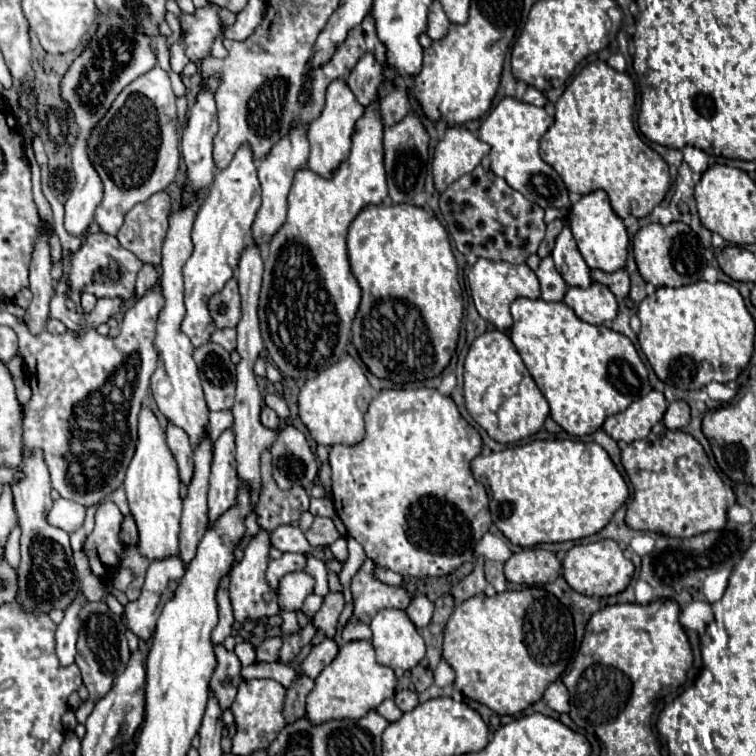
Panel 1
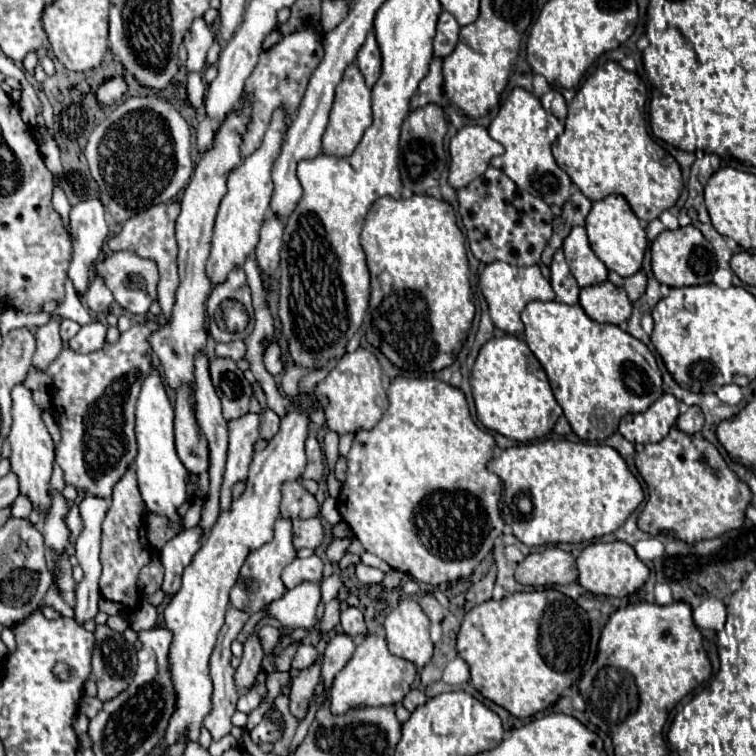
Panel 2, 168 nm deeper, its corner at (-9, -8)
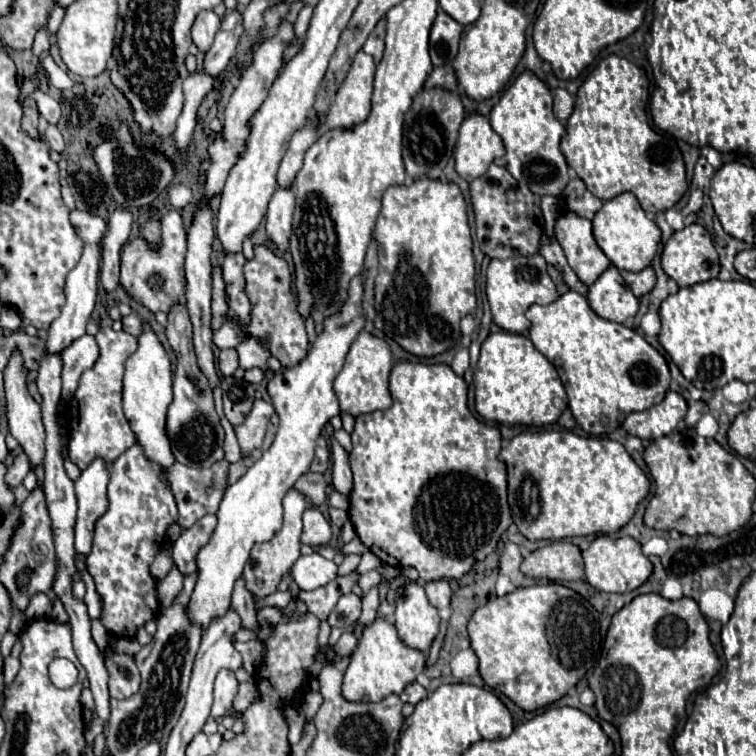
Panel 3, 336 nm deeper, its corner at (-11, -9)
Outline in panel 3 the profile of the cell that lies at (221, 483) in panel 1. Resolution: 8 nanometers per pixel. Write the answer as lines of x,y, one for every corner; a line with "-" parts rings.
255,400
253,410
247,414
245,422
235,426
235,436
237,436
243,458
247,458
251,450
261,448
261,442
263,442
263,436
265,436
265,430
267,430
267,424
273,412
275,410
269,402

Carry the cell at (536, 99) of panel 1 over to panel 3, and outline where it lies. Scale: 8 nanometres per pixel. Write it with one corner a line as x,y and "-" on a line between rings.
557,88
557,90
553,90
553,98
555,98
555,104
553,104
555,116
557,116
561,122
567,122
567,118
569,118
571,112
573,112
573,96
571,96
567,90

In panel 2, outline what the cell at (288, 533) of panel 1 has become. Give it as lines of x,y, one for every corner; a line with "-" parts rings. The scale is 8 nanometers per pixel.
309,517
309,519
293,519
293,531
295,531
295,547
303,549
315,549
323,543
325,531
323,531
323,523
321,517

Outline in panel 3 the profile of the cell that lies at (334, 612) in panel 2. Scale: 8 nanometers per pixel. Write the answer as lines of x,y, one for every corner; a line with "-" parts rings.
351,572
349,576
343,576
343,578
335,578
333,582
317,588
317,590
311,590
311,592
299,592
297,598
301,598
309,612
317,612
317,618
319,620
327,620
327,616
333,612
333,608
337,606
337,600
345,594
345,592
351,592
351,586
357,582
357,572

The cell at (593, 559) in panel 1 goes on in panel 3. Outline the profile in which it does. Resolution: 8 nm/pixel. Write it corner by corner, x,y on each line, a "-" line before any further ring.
597,536
591,546
583,552
585,560
585,580
599,592
633,592
639,588
653,572
653,564
647,556
643,556
639,542
633,538
609,538
609,536

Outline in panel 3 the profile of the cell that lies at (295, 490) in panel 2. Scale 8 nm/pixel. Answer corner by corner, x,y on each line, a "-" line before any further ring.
305,472
305,474
295,482
295,490
301,492
315,508
319,508
319,506
327,500
325,480
323,480
321,474
315,474
315,472

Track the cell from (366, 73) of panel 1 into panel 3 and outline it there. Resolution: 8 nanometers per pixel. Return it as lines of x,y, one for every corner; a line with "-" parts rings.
381,20
381,22
375,26
375,30
369,34
367,42
363,44
363,52
365,52
365,54
371,54
373,60
375,60
375,64
379,64
381,58
383,58
383,48
385,48
383,38
385,38
385,20

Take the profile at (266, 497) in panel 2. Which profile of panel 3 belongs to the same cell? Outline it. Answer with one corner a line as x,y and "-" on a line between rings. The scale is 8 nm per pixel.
357,276
351,280
349,298
343,310
335,314
335,318
327,318
325,330
309,348
307,358
293,368
277,372
267,384
271,402
279,414
277,436
271,448
263,452
263,456
235,484
227,488
217,510
217,528
211,540
197,554
197,584
189,604
185,606
185,616
191,624
199,626
201,632
207,632
215,618
227,614
233,586
243,572
253,544
267,542
281,530
283,496
293,488
299,476
309,470
321,428
329,422
329,418
339,414
339,400
333,392
333,380
341,372
353,340
365,326
365,318
361,314
361,294
363,276

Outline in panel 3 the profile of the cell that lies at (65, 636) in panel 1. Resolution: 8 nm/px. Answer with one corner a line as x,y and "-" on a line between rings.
99,458
93,460
75,482
75,494
79,500
77,524
75,524
75,550
83,556
91,554
95,522
107,512
109,506
107,482
109,482
109,470
107,464

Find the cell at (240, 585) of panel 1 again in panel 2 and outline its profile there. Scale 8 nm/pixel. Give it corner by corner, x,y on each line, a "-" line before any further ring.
279,515
277,523
275,523
275,537
269,543
265,543
261,549
255,549
253,553
249,553
249,557
245,559
245,565
239,573
239,579
231,591
231,605
237,609
243,609
243,611
259,611
265,605
269,605
271,601
283,597
285,585
281,581
281,571
295,557
297,557
297,549
293,547
291,519

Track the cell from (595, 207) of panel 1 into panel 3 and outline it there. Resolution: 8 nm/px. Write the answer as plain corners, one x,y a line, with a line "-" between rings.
631,192
619,194
607,202
603,202
601,210
593,218
593,236
599,244
599,248
605,252
605,256
611,260
611,264
619,270
629,272
641,272
647,268
657,252
661,230
653,220
649,220
639,206
637,198

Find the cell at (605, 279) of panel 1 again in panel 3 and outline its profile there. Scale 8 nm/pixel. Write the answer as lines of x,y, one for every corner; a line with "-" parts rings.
645,268
643,272
637,272
637,274
623,270
621,276
623,276
625,284
631,288
631,292
635,294
635,298
641,298
643,294
651,292
653,286
655,286
655,272
653,272
653,268

